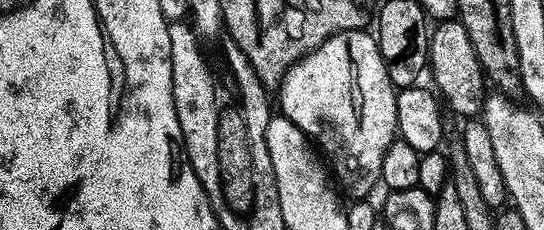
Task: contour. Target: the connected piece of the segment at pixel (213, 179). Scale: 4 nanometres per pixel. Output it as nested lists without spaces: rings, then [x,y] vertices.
[[[186,20],[172,21],[167,26],[171,40],[171,66],[173,67],[173,99],[177,121],[181,126],[183,150],[194,169],[210,205],[218,208],[223,200],[220,167],[217,166],[216,119],[219,105],[215,103],[215,85],[207,71],[207,63],[199,51],[200,38]]]

